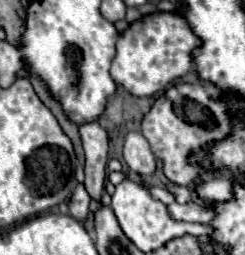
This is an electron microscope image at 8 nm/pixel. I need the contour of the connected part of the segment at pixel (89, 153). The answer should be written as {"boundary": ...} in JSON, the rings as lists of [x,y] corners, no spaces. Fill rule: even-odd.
{"boundary":[[[92,120],[86,124],[80,124],[80,136],[84,144],[84,154],[86,154],[84,188],[92,198],[98,200],[104,192],[104,180],[106,180],[108,134],[98,120]]]}

